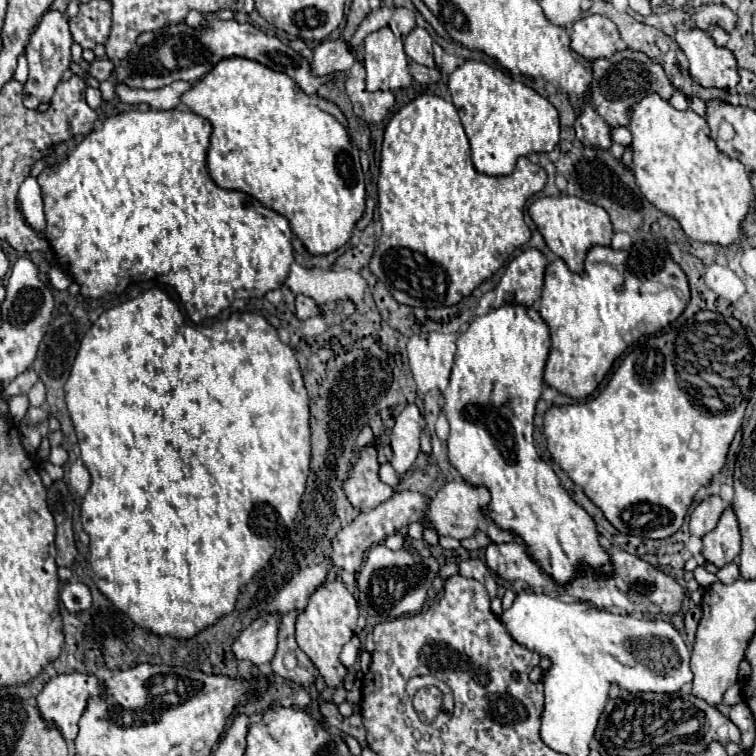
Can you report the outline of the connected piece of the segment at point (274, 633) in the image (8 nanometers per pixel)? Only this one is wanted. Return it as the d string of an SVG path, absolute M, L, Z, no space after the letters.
M278 613L260 615L234 641L234 645L232 645L234 655L238 659L252 661L258 667L264 663L270 663L276 653L276 645L278 645L278 627L280 627Z

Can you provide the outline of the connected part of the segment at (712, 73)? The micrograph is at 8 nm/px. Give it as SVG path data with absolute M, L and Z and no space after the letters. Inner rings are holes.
M680 27L674 39L688 59L690 75L702 87L734 89L738 85L738 65L734 53L726 47L716 47L708 33Z

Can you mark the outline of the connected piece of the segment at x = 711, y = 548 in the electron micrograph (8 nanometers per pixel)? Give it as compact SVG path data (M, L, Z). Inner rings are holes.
M728 507L722 513L716 529L704 535L702 541L704 541L704 549L702 549L704 559L712 561L716 567L724 567L738 557L740 531L738 531L738 521L732 507Z

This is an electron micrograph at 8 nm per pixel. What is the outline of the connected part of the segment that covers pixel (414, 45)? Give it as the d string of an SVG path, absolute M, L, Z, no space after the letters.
M416 27L406 39L404 39L404 51L406 55L426 67L434 67L434 55L432 55L432 37L424 27Z

